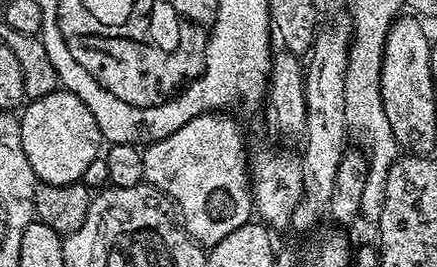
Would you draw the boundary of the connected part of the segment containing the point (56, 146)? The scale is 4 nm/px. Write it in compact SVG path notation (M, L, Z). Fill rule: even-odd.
M63 89L52 91L41 99L31 100L23 111L24 115L19 116L22 149L37 180L50 185L81 182L85 178L83 175L91 169L96 154L97 159L101 154L102 136L98 121L94 121L94 113L82 105L78 96Z

